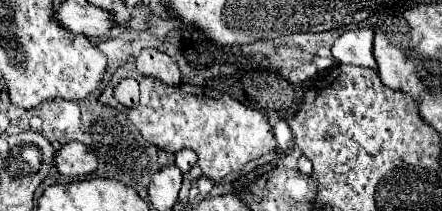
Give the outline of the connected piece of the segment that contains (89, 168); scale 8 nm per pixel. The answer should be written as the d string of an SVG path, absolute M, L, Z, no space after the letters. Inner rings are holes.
M69 142L57 152L55 166L63 176L85 178L97 170L97 156L85 144Z

